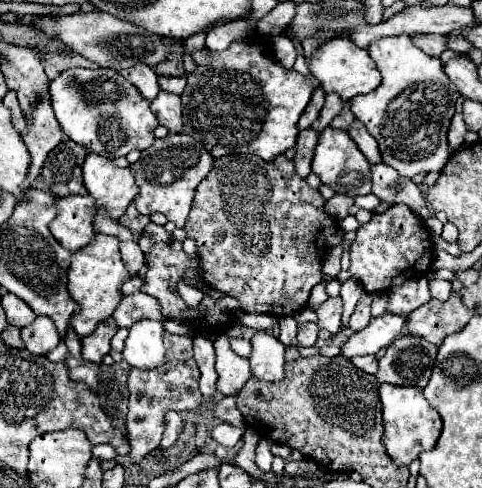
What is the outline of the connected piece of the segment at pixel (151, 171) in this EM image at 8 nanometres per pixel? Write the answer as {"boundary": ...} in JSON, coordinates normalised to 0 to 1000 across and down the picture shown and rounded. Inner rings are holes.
{"boundary":[[[346,277],[342,285],[322,285],[309,305],[301,305],[284,334],[272,338],[280,371],[288,379],[288,400],[280,404],[280,424],[297,441],[338,436],[351,453],[363,453],[367,465],[384,461],[384,449],[396,432],[400,400],[421,363],[429,363],[442,338],[442,322],[417,297],[417,289],[396,277]]]}

